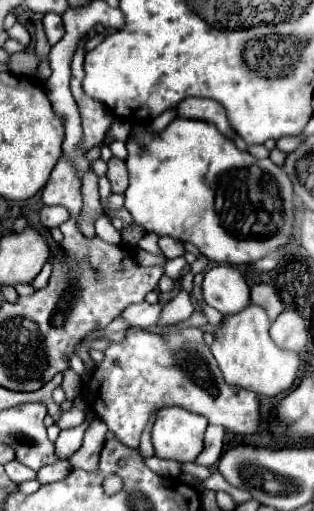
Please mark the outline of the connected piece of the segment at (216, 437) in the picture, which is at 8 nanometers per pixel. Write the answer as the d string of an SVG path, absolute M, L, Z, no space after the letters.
M208 425L206 439L204 439L204 451L198 455L196 463L212 467L222 455L222 441L224 441L224 429L220 429L220 425Z

